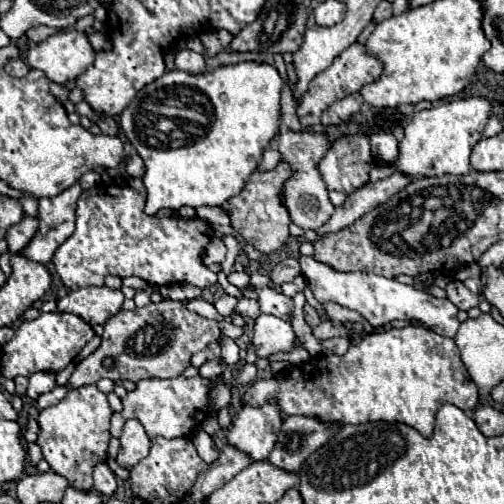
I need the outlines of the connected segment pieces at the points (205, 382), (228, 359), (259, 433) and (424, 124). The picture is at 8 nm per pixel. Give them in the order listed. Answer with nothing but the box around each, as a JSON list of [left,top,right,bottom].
[[112,377,216,437],[219,335,240,365],[226,399,282,461],[394,97,492,177]]

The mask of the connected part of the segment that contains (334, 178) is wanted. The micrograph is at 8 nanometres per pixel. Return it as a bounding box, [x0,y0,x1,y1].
[320,135,372,193]

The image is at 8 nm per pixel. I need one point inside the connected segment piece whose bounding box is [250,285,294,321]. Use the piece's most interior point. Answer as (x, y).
(271, 302)

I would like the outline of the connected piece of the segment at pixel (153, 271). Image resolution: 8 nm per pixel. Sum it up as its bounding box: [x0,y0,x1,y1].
[54,185,216,289]

